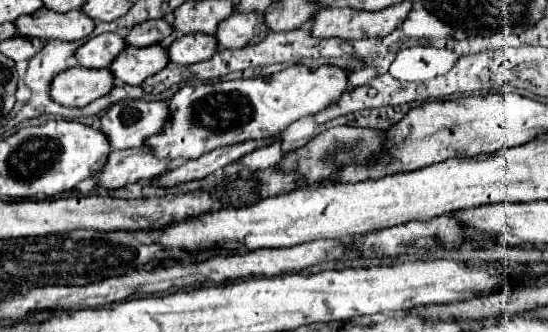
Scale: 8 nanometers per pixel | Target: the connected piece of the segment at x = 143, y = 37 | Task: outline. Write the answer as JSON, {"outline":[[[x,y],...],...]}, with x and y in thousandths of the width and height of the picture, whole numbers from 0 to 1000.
{"outline":[[[270,60],[270,66],[255,66],[248,78],[237,84],[237,96],[230,102],[230,133],[234,139],[277,139],[285,127],[292,127],[296,114],[314,102],[314,78],[303,60]]]}

